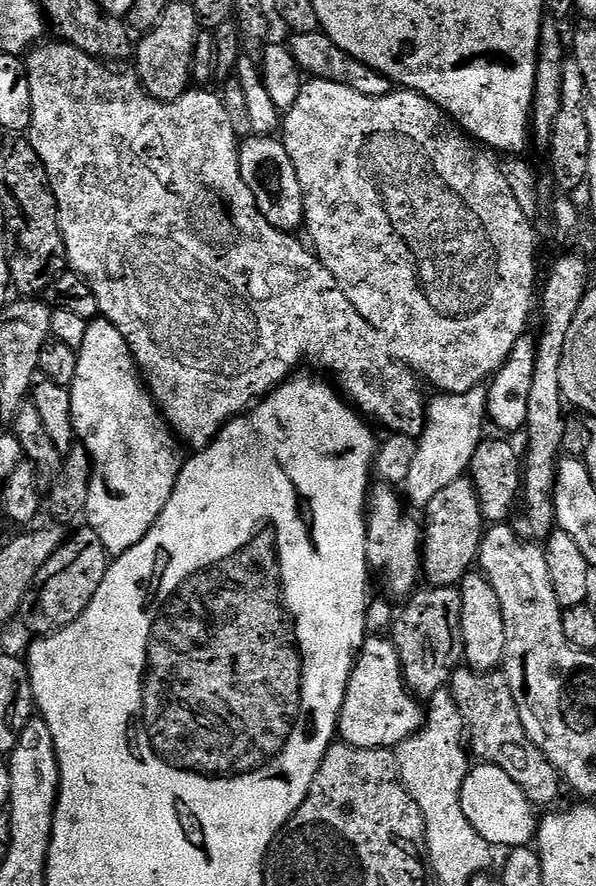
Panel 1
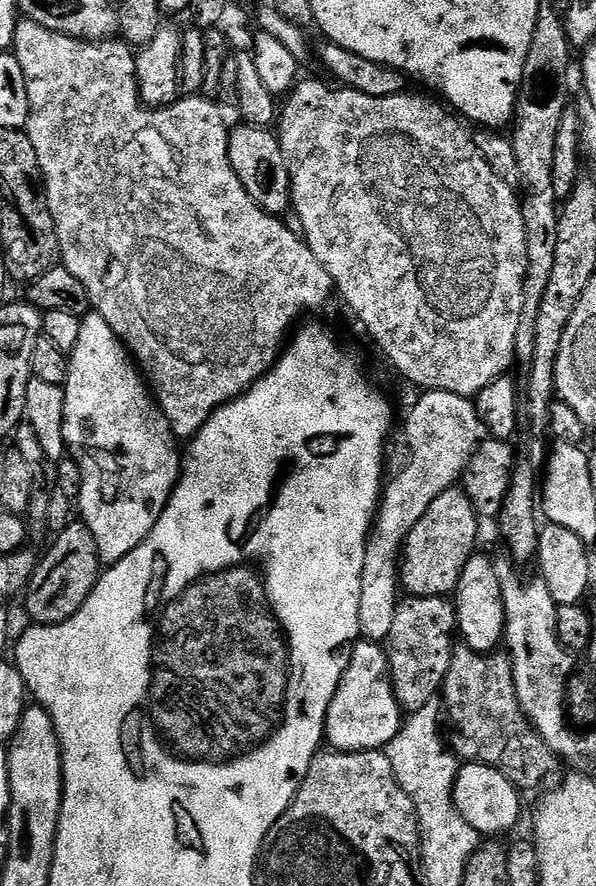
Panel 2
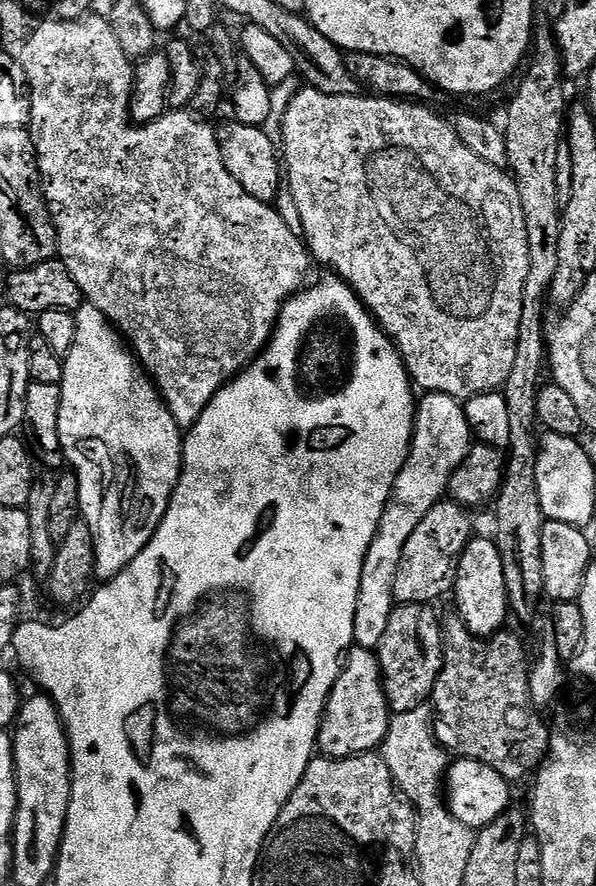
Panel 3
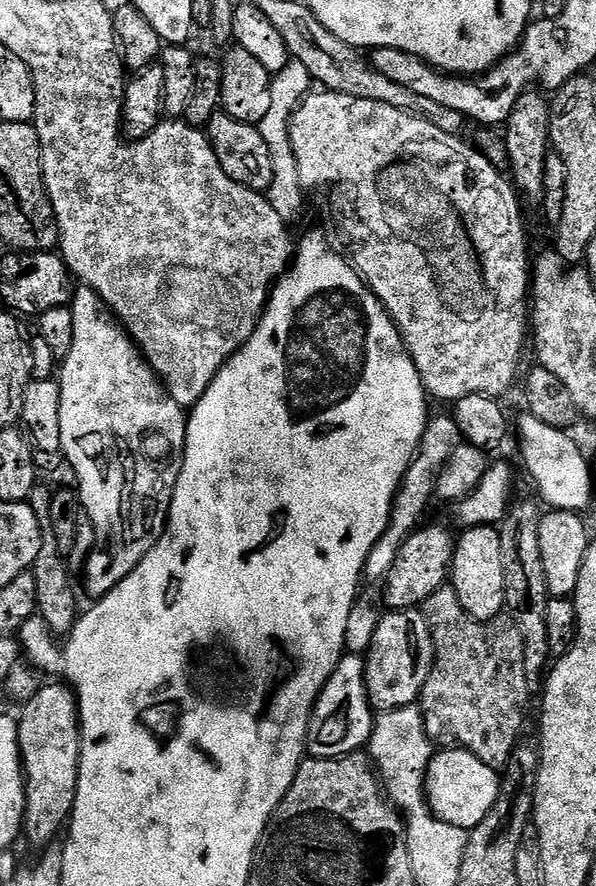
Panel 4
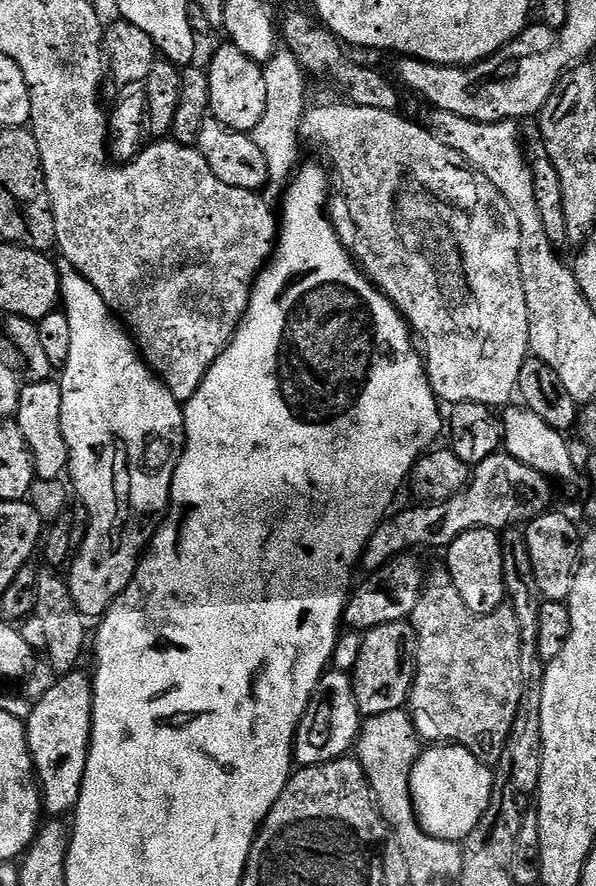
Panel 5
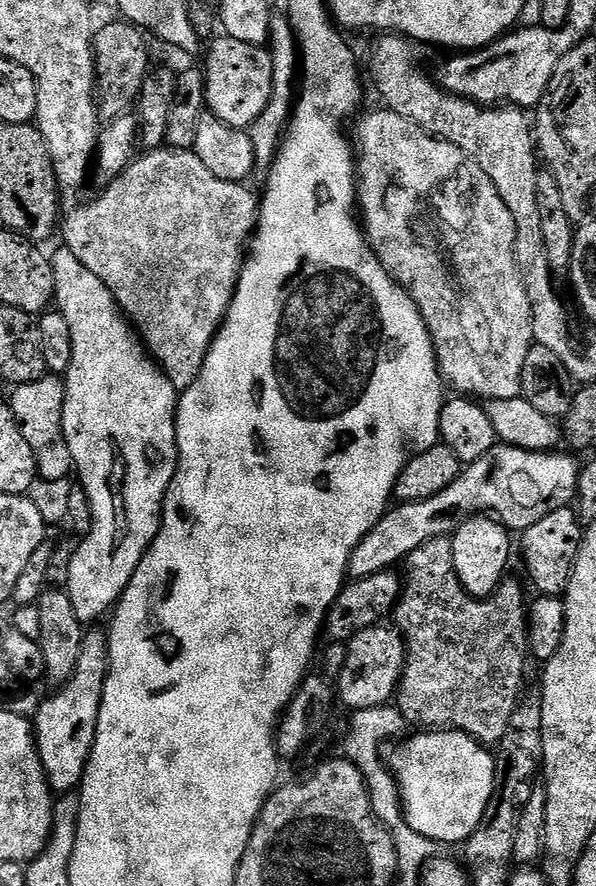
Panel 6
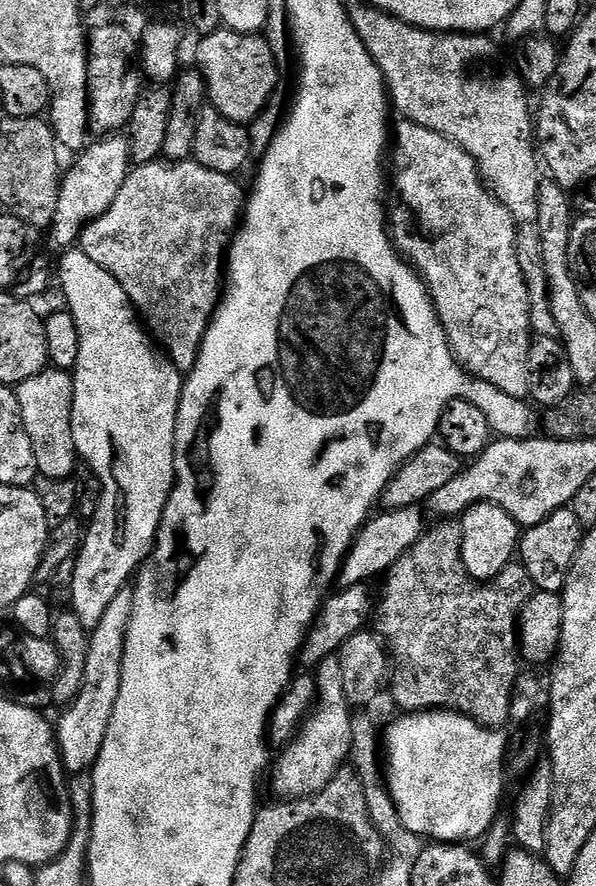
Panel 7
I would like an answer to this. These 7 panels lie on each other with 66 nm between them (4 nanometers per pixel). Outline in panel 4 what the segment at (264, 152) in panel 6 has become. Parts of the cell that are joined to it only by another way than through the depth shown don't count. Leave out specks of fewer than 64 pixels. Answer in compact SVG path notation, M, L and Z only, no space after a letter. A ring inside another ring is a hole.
M289 59L284 69L272 76L270 106L258 121L262 142L266 142L266 150L270 150L270 162L274 166L274 178L270 182L266 195L270 206L278 210L278 214L289 226L295 226L303 218L304 196L306 196L306 189L300 185L298 178L298 158L294 158L294 146L290 142L290 126L292 115L296 113L304 97L309 95L313 88L314 81L306 66L296 59Z

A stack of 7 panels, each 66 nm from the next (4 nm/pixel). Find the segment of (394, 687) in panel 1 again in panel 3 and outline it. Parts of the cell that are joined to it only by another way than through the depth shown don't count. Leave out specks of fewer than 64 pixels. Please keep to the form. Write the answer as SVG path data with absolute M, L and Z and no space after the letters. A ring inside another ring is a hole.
M353 647L324 707L320 733L316 735L319 751L325 756L341 760L347 756L359 756L361 752L379 749L386 738L389 719L390 709L384 693L384 678L380 675L377 653L371 648Z

